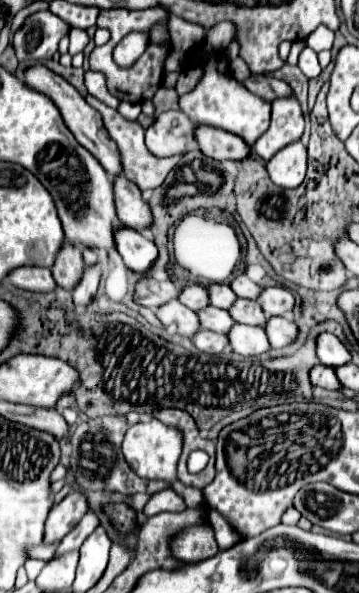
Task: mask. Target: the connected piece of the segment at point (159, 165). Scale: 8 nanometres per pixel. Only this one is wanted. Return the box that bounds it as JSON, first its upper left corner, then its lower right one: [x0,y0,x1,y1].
[86,94,180,190]

